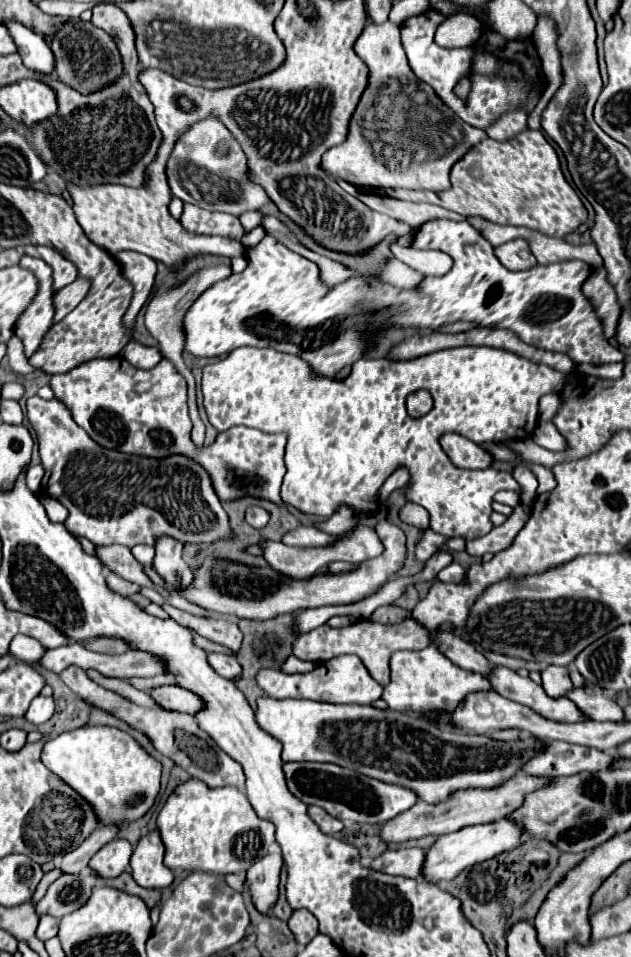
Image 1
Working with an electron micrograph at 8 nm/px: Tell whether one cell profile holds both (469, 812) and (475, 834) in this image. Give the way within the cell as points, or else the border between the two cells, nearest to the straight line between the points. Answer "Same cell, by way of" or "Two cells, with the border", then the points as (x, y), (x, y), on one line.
Two cells, with the border (438, 836), (453, 833), (454, 831), (459, 831), (460, 829), (462, 829), (462, 827), (491, 823), (492, 821), (499, 821), (503, 818), (509, 818)

